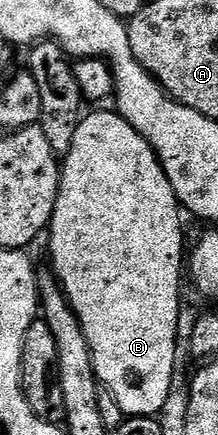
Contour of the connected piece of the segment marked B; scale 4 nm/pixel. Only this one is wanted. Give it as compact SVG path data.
M115 111L89 112L81 121L77 133L74 134L74 147L70 147L68 156L62 161L60 190L50 226L50 234L52 233L50 269L64 288L68 303L86 335L86 343L90 347L97 381L118 399L118 407L122 407L122 411L128 417L156 417L166 403L166 395L170 395L170 383L174 379L174 347L178 331L178 315L182 308L180 273L182 277L186 269L186 245L184 249L184 229L180 226L180 213L182 214L182 206L174 195L174 187L170 187L170 179L166 179L150 143L146 143L146 139L142 139L142 135L138 135L138 131L134 131L134 127L130 127L130 123L126 123L126 119L119 113Z

